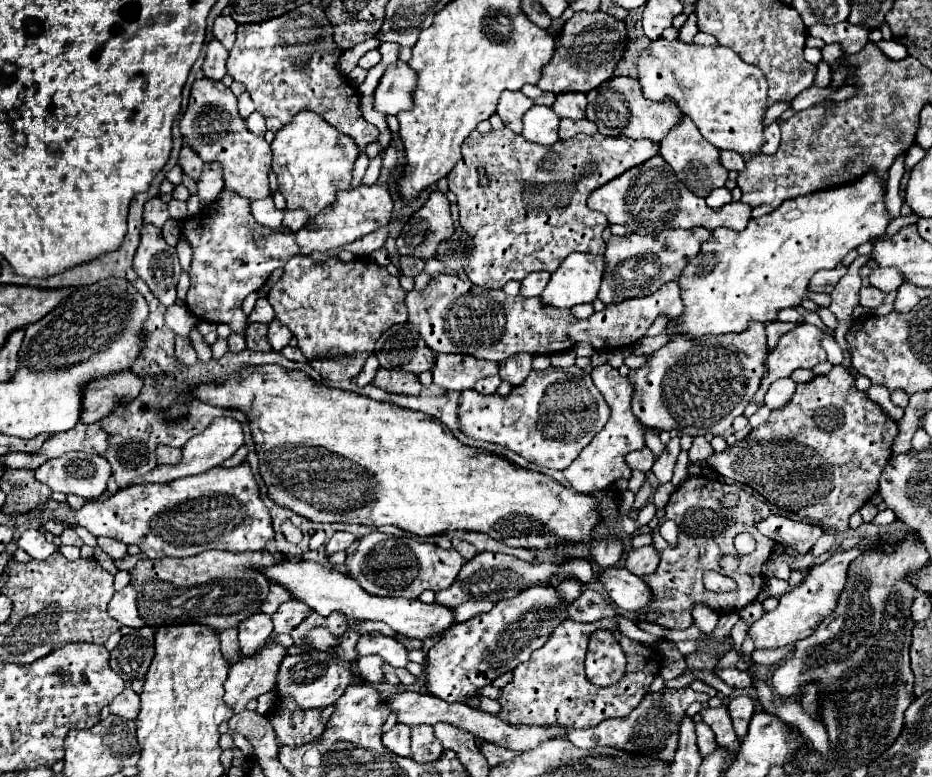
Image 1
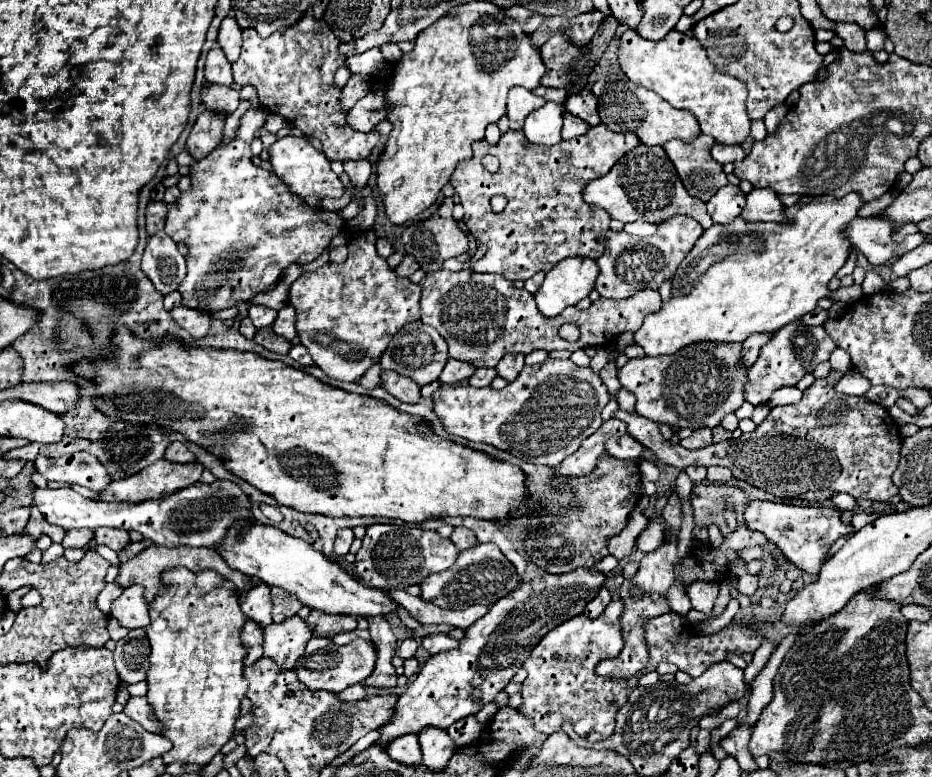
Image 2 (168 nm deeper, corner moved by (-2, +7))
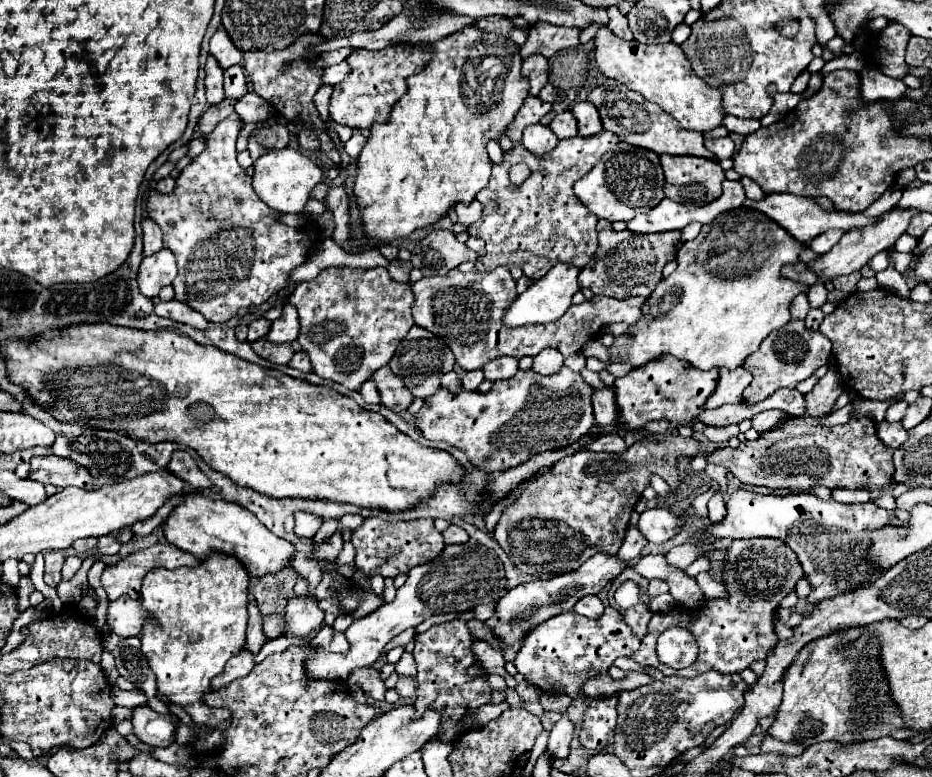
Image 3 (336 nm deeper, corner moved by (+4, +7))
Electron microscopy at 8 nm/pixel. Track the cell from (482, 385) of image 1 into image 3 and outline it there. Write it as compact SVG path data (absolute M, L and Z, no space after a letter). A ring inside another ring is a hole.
M478 369L478 371L470 371L470 373L466 373L464 377L462 377L462 387L466 389L466 391L476 391L476 387L480 385L484 381L484 373Z

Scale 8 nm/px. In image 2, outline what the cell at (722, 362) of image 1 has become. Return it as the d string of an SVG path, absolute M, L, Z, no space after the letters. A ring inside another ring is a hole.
M692 343L672 355L630 359L618 379L636 397L636 413L670 427L718 427L746 399L746 369L742 363L742 343Z

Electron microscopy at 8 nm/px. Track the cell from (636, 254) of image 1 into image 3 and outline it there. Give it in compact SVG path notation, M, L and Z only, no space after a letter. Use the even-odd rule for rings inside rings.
M598 221L598 249L594 259L580 271L578 285L582 289L590 289L594 295L606 295L614 299L628 299L628 297L648 297L662 279L662 269L668 261L674 259L674 249L680 245L680 231L666 231L666 233L652 233L640 235L632 231L616 233L610 227L610 221Z

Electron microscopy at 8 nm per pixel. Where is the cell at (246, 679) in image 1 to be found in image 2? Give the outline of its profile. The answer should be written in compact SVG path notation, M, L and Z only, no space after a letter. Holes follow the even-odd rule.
M298 615L264 627L262 641L262 657L272 659L282 671L292 669L296 659L302 655L308 639L312 637L312 629Z

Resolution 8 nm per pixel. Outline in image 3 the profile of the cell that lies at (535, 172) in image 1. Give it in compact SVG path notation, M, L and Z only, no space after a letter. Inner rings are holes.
M604 131L598 137L562 139L546 159L530 155L530 151L520 143L514 145L514 149L504 155L504 163L494 165L488 185L476 195L484 205L484 213L480 221L470 225L468 233L486 243L482 265L486 269L496 269L498 265L510 269L518 265L530 279L544 277L556 263L570 263L578 269L586 267L598 247L598 219L578 201L572 185L582 179L618 141L620 139L610 131ZM522 161L532 169L532 175L518 187L508 179L508 171L512 165Z

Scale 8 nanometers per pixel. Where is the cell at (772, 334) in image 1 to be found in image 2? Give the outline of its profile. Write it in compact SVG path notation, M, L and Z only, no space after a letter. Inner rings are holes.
M752 333L752 335L744 341L744 365L746 365L746 369L756 361L760 347L766 345L766 343L770 341L770 337L772 337L772 333L770 333L770 335L768 335L768 333Z

